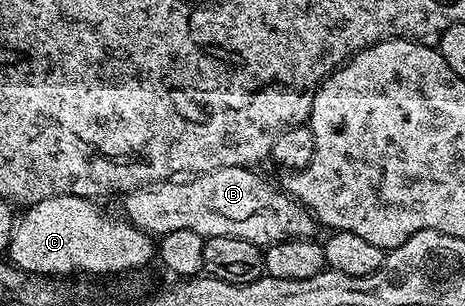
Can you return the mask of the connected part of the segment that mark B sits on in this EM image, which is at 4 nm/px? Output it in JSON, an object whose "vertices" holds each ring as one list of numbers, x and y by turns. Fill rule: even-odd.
{"vertices":[[220,168,219,170,211,170,210,172,202,172,200,174,190,175,188,178,174,178,168,182,162,182,152,185,147,188,138,188,135,192,130,192,124,197,125,200,125,212,124,215,130,222,137,228,141,228,147,233,152,234,154,237,160,238,166,236,171,230,195,230,195,234,204,236,206,238,211,236,222,236,223,238,243,238,247,242,252,244,260,244,262,246,268,246,271,244,278,244,284,240,300,240,302,238,309,238,314,235,313,228,315,229,315,221,313,215,310,214,307,209,294,200,288,192,282,190,280,187,272,188,267,181,261,176,256,176,256,171,249,168]]}

